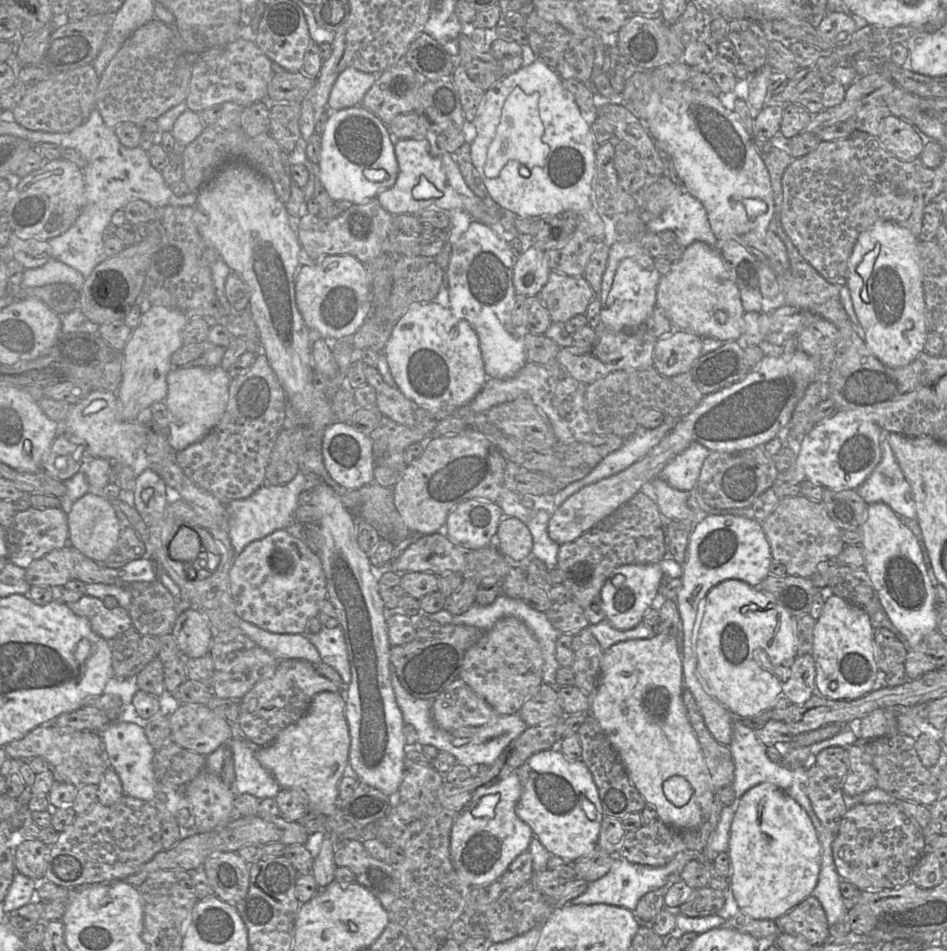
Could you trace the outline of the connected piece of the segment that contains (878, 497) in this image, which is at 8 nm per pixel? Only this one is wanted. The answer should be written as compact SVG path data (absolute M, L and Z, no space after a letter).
M882 431L881 460L857 490L867 504L883 502L898 516L916 519L912 490L888 442L889 434Z

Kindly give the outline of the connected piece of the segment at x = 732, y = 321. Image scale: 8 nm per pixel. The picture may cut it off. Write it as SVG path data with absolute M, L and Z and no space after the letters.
M694 242L686 247L681 258L672 263L669 272L661 276L656 307L670 319L674 329L692 332L702 338L736 341L745 330L740 289L731 278L719 250L705 242Z

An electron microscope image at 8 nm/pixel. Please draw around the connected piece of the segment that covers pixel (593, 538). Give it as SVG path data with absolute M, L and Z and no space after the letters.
M643 491L574 542L560 545L558 569L564 574L563 584L584 610L590 625L606 619L601 590L614 570L629 564L663 564L666 562L665 520L656 502Z

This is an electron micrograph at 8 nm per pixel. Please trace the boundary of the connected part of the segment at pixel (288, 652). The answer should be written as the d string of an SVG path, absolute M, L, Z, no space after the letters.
M238 618L244 633L277 660L306 660L313 665L322 663L319 652L304 634L271 633Z

